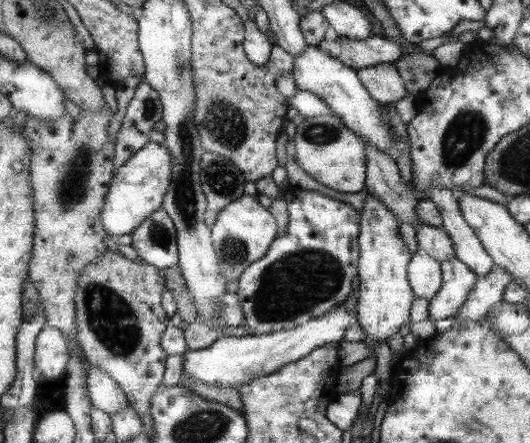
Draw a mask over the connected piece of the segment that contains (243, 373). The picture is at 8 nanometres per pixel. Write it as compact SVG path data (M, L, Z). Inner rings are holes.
M343 304L336 305L324 316L320 316L292 329L278 330L260 335L223 336L210 347L199 350L186 350L182 363L183 377L197 379L206 385L217 388L237 389L251 379L270 375L283 365L298 361L321 345L339 343L345 336L346 328L357 322L357 311L350 313Z

